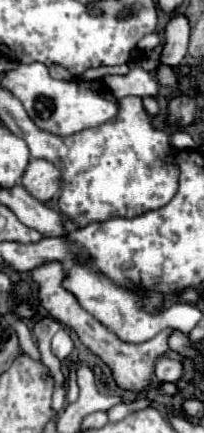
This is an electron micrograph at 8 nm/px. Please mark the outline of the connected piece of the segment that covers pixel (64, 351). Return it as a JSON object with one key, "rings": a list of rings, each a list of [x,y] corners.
{"rings":[[[60,329],[52,339],[52,353],[62,361],[70,355],[72,349],[74,349],[74,343],[70,339],[70,333],[66,329]]]}

